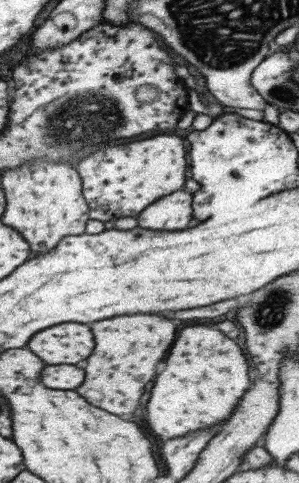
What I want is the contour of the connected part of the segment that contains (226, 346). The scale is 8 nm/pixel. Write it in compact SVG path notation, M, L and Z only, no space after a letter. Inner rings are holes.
M196 325L184 327L164 359L164 369L156 375L146 403L146 425L162 442L210 430L228 420L234 405L250 386L246 361L240 347L222 333Z

